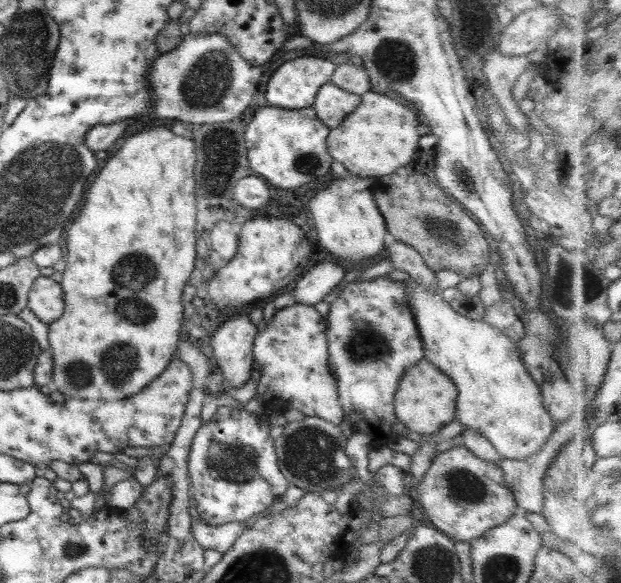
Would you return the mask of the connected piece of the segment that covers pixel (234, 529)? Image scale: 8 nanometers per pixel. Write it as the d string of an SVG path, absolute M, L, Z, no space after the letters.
M192 520L193 538L205 550L227 552L235 544L237 537L248 529L246 521L235 521L221 526L205 524L203 520Z

